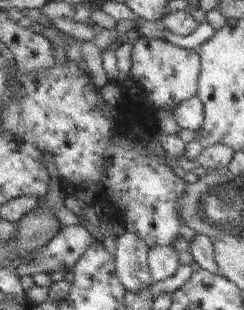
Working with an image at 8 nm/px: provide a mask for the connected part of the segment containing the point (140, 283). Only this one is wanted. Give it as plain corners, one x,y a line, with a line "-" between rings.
124,232
116,239
116,255
114,255
116,276
124,286
124,290
138,292
144,290
146,286
152,286
154,281
147,262
150,249
146,246
146,242
132,232

